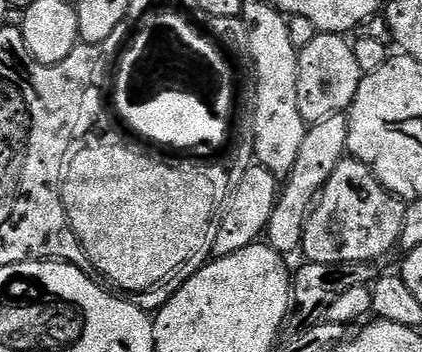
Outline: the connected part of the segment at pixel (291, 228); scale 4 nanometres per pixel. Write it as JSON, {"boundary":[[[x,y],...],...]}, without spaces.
{"boundary":[[[334,113],[324,121],[316,121],[308,128],[301,151],[297,153],[297,163],[293,163],[290,173],[282,182],[279,201],[267,224],[266,244],[272,245],[278,253],[290,255],[300,252],[311,210],[315,208],[315,202],[323,192],[325,183],[329,183],[333,171],[337,171],[339,164],[348,156],[348,139],[349,123],[341,113]]]}

